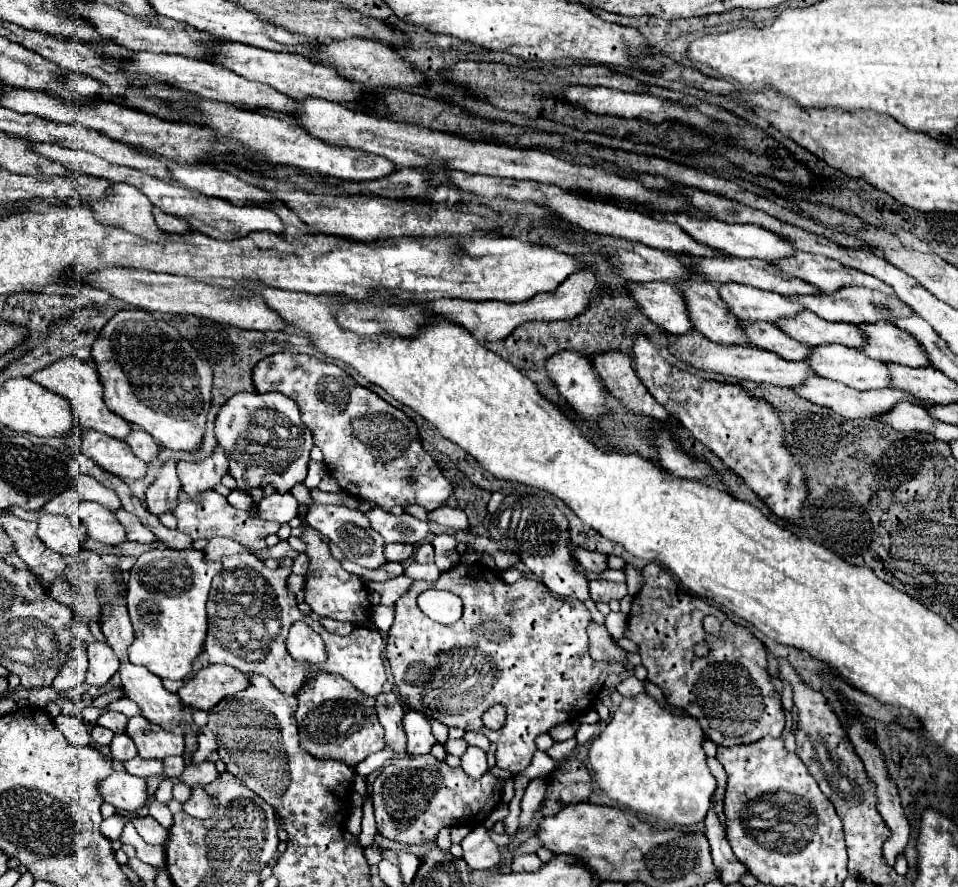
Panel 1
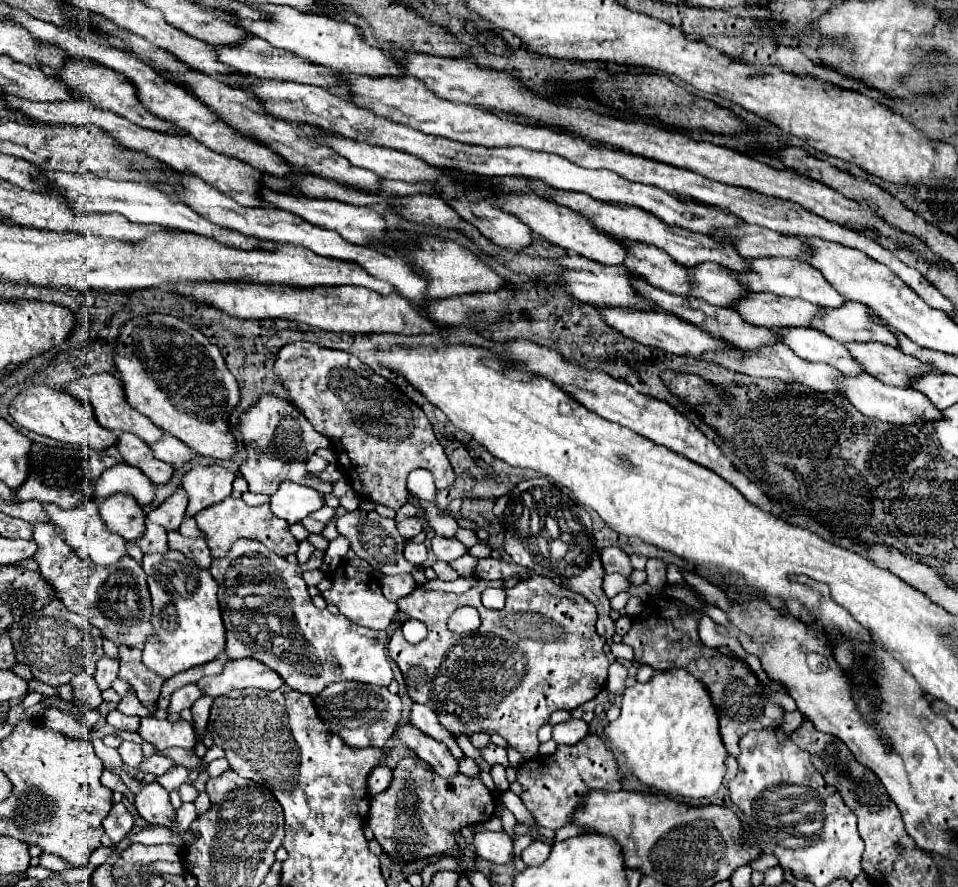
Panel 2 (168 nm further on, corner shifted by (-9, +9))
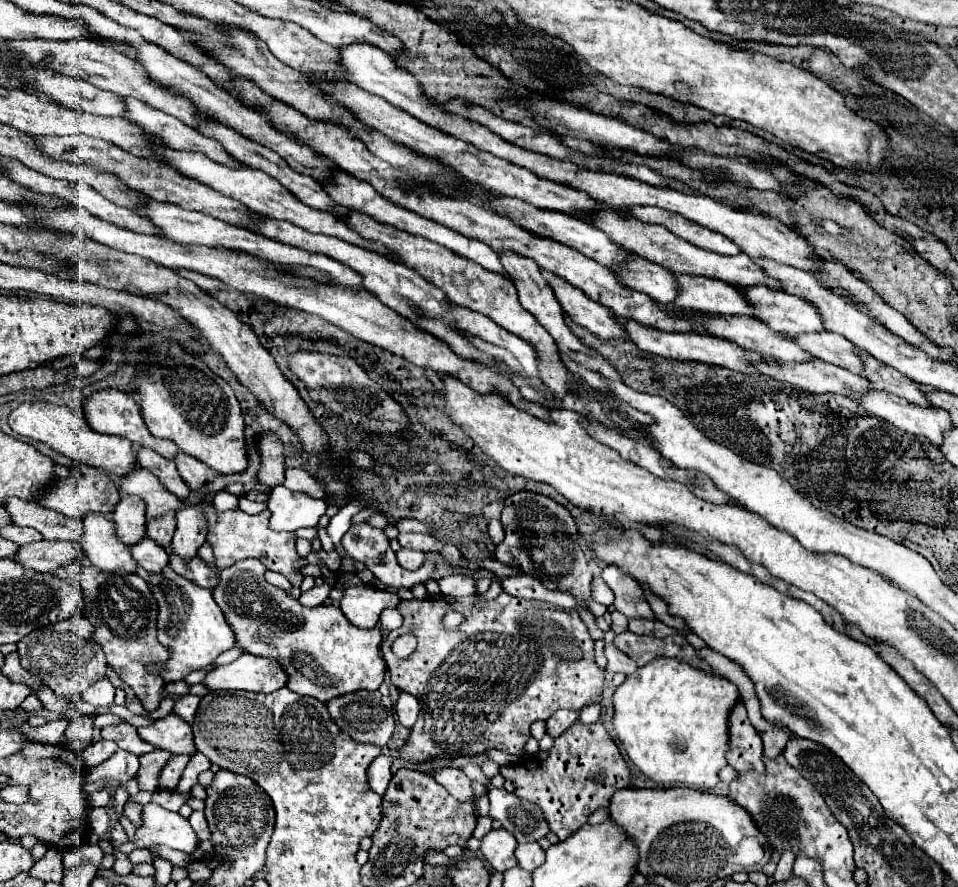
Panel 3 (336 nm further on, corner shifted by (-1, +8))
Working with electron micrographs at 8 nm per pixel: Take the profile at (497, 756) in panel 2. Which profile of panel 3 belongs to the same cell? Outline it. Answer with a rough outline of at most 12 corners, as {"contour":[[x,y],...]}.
{"contour":[[601,721],[501,767],[561,841],[631,787]]}

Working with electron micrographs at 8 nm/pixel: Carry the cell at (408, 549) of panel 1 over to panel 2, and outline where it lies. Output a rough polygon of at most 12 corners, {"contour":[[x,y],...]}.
{"contour":[[407,542],[405,558],[411,564],[425,564],[427,546]]}

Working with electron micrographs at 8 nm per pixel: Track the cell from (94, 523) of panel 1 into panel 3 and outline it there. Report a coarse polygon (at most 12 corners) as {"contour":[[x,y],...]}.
{"contour":[[123,497],[113,517],[117,537],[135,545],[145,537],[145,501]]}

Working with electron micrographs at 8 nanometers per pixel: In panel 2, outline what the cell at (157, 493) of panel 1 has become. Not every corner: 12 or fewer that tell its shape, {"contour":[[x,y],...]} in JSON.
{"contour":[[179,486],[147,520],[177,530],[185,516],[187,492]]}

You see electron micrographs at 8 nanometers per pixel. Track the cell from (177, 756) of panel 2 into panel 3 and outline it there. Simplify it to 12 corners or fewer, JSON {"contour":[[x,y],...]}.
{"contour":[[131,723],[101,729],[123,751],[145,755],[155,749]]}

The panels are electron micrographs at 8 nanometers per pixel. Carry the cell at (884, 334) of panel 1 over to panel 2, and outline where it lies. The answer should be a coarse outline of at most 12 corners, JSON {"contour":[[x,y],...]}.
{"contour":[[861,302],[823,312],[813,328],[843,344],[897,346],[889,324]]}

